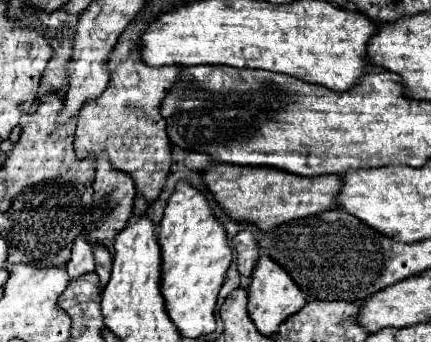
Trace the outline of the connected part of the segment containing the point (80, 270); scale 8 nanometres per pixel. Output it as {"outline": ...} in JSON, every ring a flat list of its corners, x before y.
{"outline":[[78,237,74,247,72,247,72,259,66,265,66,271,70,275,70,279,76,279,84,273,92,273,94,271,94,255,92,255,92,247]]}

